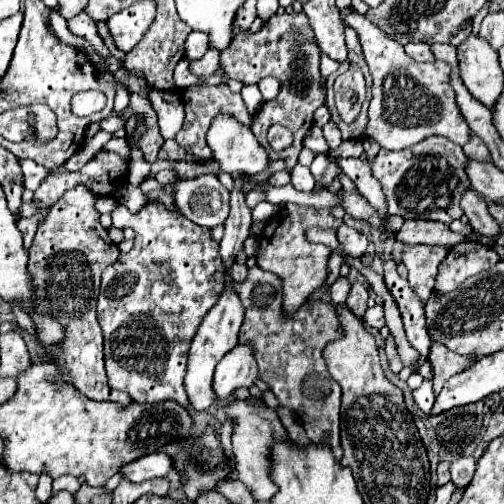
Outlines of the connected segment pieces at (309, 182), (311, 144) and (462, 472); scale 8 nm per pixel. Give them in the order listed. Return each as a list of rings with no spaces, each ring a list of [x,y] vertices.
[[[300,163],[292,169],[290,175],[292,185],[298,187],[298,189],[302,189],[302,191],[312,191],[314,185],[316,185],[310,169],[304,167],[304,165],[300,165]]]
[[[314,125],[310,131],[308,131],[308,135],[306,135],[306,139],[304,139],[304,147],[308,147],[308,149],[312,149],[312,151],[316,151],[316,153],[328,153],[328,143],[326,143],[326,139],[324,139],[324,135],[322,135],[322,129],[318,127],[318,125]]]
[[[462,457],[462,459],[456,459],[450,467],[450,473],[452,473],[452,481],[456,487],[462,487],[462,485],[468,485],[468,481],[472,479],[476,471],[476,461],[470,459],[470,457]]]

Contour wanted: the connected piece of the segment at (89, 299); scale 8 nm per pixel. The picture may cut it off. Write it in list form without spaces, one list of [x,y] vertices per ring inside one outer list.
[[[76,185],[66,191],[66,195],[62,195],[38,223],[34,243],[28,251],[28,273],[34,287],[32,303],[40,317],[50,317],[62,323],[64,339],[52,345],[50,353],[60,367],[70,373],[72,383],[94,401],[110,399],[118,405],[128,405],[132,399],[126,391],[108,389],[102,329],[96,321],[100,275],[108,265],[116,263],[120,255],[118,247],[108,237],[108,229],[100,225],[100,213],[94,207],[96,199],[98,197],[90,193],[86,185]]]

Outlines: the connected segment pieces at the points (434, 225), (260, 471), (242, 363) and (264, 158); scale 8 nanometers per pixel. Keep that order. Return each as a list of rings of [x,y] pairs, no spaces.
[[[410,219],[404,221],[402,229],[396,233],[398,241],[404,243],[424,243],[424,245],[448,245],[454,247],[462,243],[466,237],[462,233],[454,233],[448,225],[430,219]]]
[[[252,397],[250,401],[244,401],[244,399],[230,401],[226,407],[226,419],[232,421],[232,445],[234,445],[238,479],[250,489],[256,501],[270,501],[270,497],[278,491],[278,487],[268,477],[270,445],[274,443],[274,439],[286,437],[286,429],[282,427],[276,411],[256,397]]]
[[[238,343],[220,361],[214,373],[214,391],[218,399],[228,399],[236,387],[250,387],[258,377],[254,347],[250,343]]]
[[[218,115],[212,121],[206,141],[224,173],[242,171],[254,175],[270,165],[270,157],[254,133],[230,115]]]

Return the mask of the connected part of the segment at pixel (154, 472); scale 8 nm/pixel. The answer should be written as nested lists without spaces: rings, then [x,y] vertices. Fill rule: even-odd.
[[[152,453],[122,467],[124,477],[134,483],[154,479],[154,477],[166,477],[170,471],[174,471],[174,463],[166,453]]]

